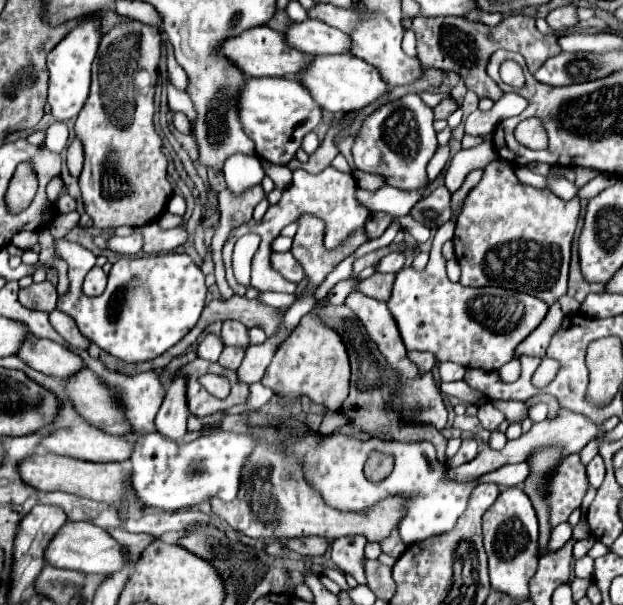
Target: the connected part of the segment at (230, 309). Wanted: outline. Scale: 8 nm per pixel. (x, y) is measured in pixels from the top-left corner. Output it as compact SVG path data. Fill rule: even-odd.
M232 296L230 300L214 300L210 306L206 306L204 308L204 312L202 312L202 316L200 316L200 320L198 320L198 324L188 332L188 336L184 336L174 348L170 348L168 352L164 352L162 356L158 356L156 360L150 360L150 362L142 362L142 364L126 364L124 360L118 360L116 356L110 356L108 352L102 352L94 342L90 342L90 348L88 348L88 352L92 354L92 356L98 356L108 368L112 368L112 370L118 370L118 372L124 372L124 374L138 374L138 372L146 372L146 370L160 370L160 368L164 368L174 356L178 356L178 354L182 354L190 344L194 344L196 342L196 338L204 332L204 328L208 326L208 324L212 324L212 322L216 322L216 320L238 320L238 322L242 322L246 328L252 328L252 326L258 326L258 328L262 328L264 332L266 332L266 336L274 336L276 332L278 332L278 328L280 328L280 324L282 324L282 320L284 320L284 312L280 312L278 308L272 308L272 306L266 306L266 304L262 304L262 302L258 302L258 300L250 300L250 298L246 298L246 296Z

